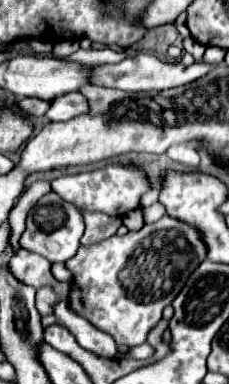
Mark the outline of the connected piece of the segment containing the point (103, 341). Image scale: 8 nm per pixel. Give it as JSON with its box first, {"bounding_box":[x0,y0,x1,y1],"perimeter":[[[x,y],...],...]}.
{"bounding_box":[54,302,118,358],"perimeter":[[[60,302],[54,308],[54,314],[58,316],[60,324],[66,326],[74,334],[76,342],[82,348],[86,348],[86,350],[90,350],[90,352],[94,352],[94,354],[98,354],[102,358],[116,358],[118,346],[116,346],[114,338],[110,338],[110,334],[98,330],[96,326],[92,326],[84,318],[78,318],[78,314],[74,314],[70,310],[68,302]]]}

